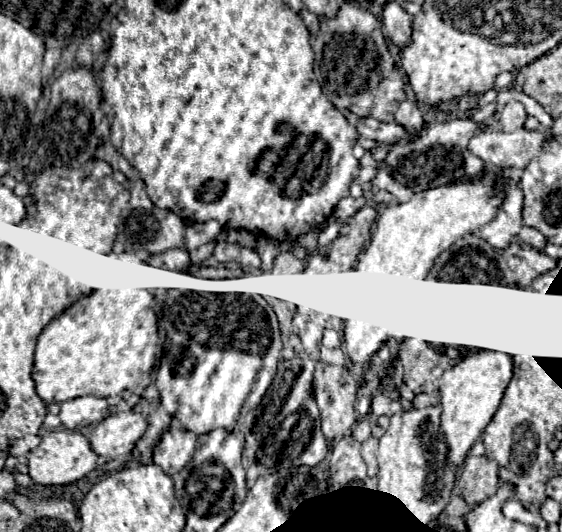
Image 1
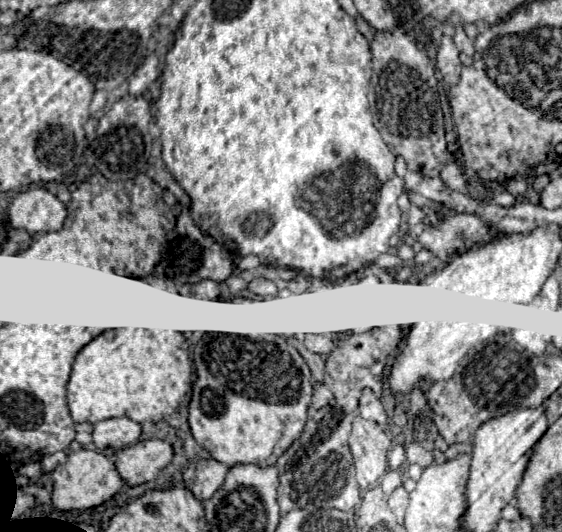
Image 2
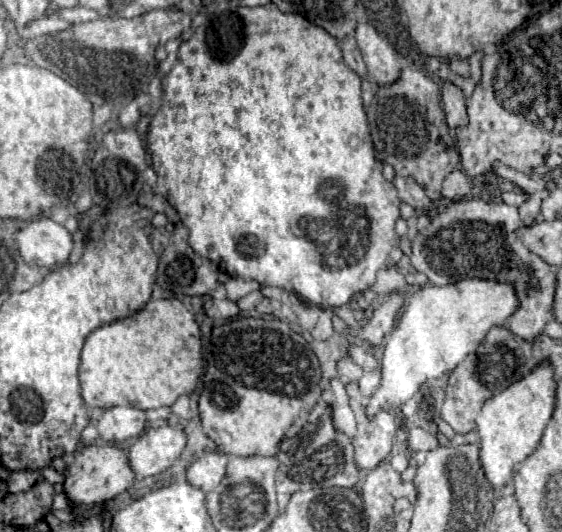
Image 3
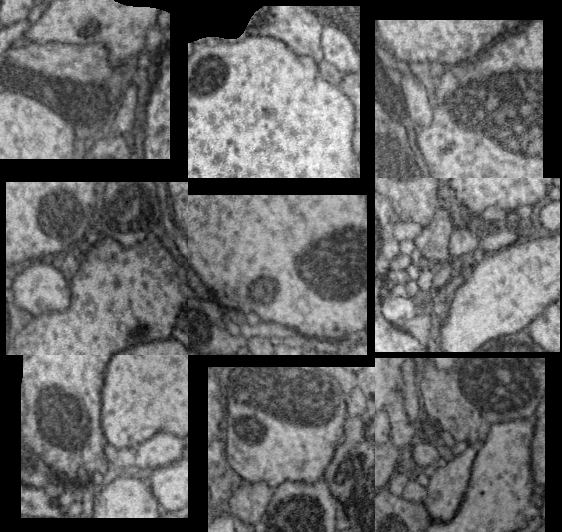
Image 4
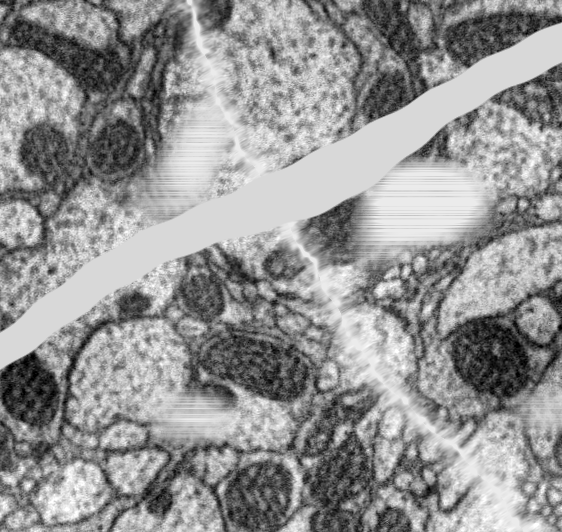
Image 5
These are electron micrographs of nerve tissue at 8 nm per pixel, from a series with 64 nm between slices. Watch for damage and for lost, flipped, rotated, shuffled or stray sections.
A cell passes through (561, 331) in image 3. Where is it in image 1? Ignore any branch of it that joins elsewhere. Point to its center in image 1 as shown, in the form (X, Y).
(532, 236)

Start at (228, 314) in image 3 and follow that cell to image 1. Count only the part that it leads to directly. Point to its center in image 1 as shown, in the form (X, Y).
(173, 261)

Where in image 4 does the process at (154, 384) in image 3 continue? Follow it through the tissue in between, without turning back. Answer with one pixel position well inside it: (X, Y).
(168, 378)

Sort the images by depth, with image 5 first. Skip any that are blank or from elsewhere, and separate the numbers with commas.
5, 4, 2, 1, 3

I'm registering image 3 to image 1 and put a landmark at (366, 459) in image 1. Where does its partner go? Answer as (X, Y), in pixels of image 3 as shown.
(399, 488)

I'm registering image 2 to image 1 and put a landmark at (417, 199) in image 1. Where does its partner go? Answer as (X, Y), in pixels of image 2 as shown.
(455, 268)

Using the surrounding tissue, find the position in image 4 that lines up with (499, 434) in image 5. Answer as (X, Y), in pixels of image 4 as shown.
(503, 448)

